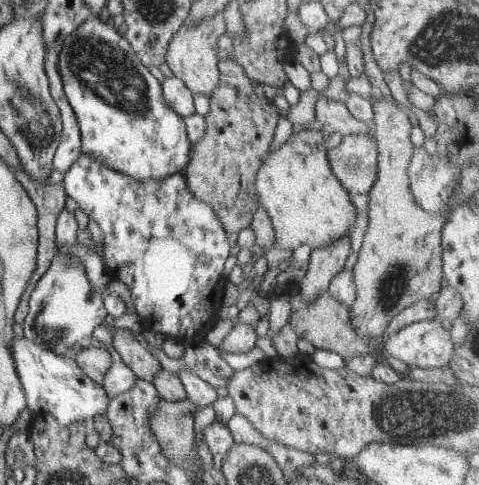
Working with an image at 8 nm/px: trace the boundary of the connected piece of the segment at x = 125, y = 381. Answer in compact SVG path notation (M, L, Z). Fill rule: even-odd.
M103 345L112 356L112 366L104 375L101 385L106 394L112 400L115 396L129 392L136 384L136 375L128 368L120 358L118 351L113 346Z

